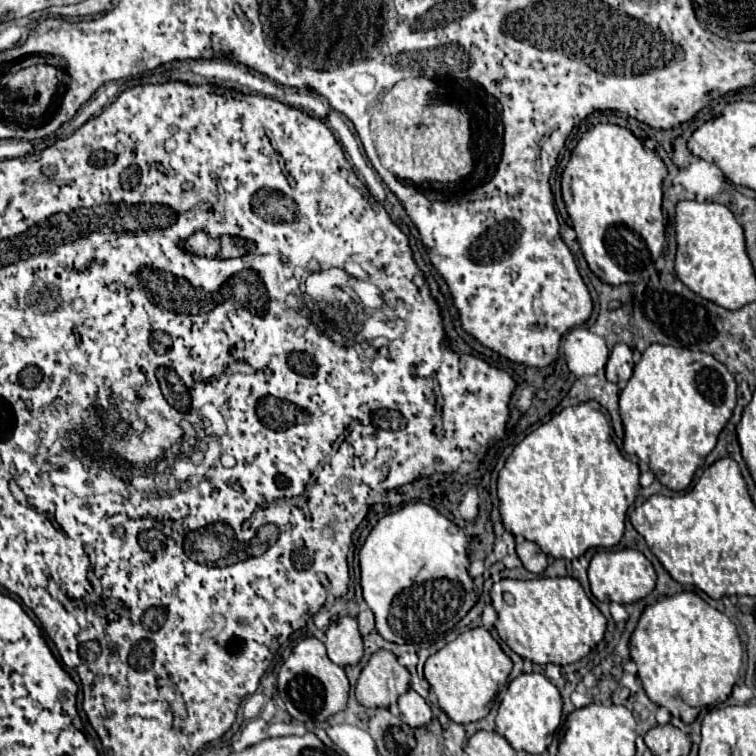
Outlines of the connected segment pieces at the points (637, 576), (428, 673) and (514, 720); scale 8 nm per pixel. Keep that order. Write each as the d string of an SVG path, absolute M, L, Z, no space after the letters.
M600 550L590 560L588 580L592 594L602 602L618 602L618 604L632 604L648 596L656 586L656 572L652 562L638 550Z
M472 628L460 634L454 642L432 654L424 664L424 676L436 694L438 706L456 724L482 720L490 712L490 702L498 694L498 684L508 680L512 660L502 652L500 644L486 628Z
M520 674L514 678L498 706L496 728L510 742L514 750L524 750L528 754L542 754L558 730L562 720L562 698L558 688L542 674Z

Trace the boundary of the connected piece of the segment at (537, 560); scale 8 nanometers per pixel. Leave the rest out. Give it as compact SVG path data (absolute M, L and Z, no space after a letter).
M524 540L524 542L520 542L520 544L516 546L516 552L518 552L518 556L520 556L520 560L522 560L522 564L524 564L524 568L526 568L528 572L532 572L532 574L542 574L542 572L546 570L546 566L548 566L548 556L538 548L536 542Z

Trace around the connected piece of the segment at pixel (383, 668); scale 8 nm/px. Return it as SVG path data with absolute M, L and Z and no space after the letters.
M376 652L364 666L358 684L356 700L366 708L390 708L410 688L410 672L398 664L392 652Z

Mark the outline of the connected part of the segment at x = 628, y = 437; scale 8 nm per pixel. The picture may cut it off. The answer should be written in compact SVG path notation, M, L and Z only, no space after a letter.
M652 344L650 348L644 350L642 360L634 366L632 378L620 392L619 410L624 424L622 448L626 454L638 456L642 462L646 462L654 472L654 476L666 488L682 492L688 488L696 470L704 464L706 456L716 446L718 434L730 420L734 406L736 406L736 380L722 362L704 352Z

